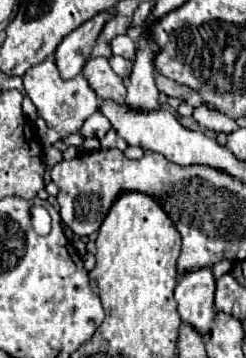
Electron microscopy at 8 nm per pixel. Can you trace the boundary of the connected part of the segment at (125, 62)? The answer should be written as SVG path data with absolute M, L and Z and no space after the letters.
M111 57L111 59L109 59L109 63L111 63L113 71L115 71L121 79L125 79L125 77L129 77L129 75L131 75L133 61L129 61L129 59L125 59L125 57Z

